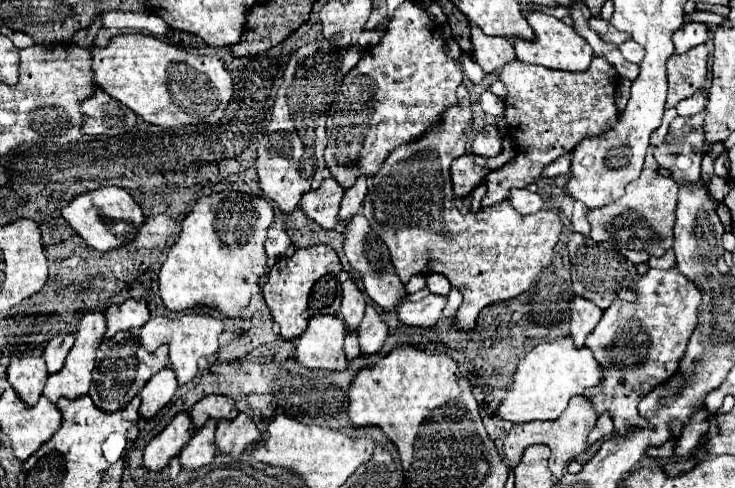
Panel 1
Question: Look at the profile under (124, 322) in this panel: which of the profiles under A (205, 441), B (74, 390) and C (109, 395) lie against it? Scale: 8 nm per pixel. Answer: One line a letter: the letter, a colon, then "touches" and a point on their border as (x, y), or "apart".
A: apart
B: touches (105, 326)
C: touches (118, 332)

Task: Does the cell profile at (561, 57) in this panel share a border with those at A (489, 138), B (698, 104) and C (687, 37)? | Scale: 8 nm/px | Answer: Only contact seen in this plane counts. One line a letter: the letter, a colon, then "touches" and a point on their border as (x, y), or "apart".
A: apart
B: apart
C: apart

